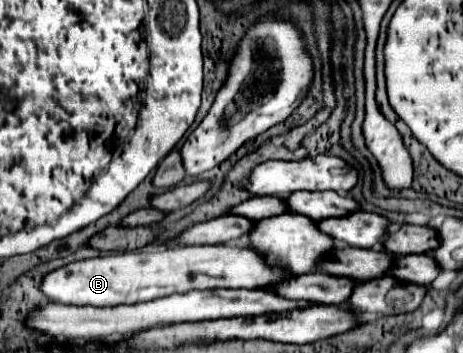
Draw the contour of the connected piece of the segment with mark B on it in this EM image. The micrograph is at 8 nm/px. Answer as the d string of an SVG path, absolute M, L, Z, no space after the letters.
M198 245L198 247L176 247L154 253L118 253L96 259L84 259L68 263L44 277L40 289L50 301L66 305L94 305L114 307L124 303L142 303L168 297L174 293L186 293L192 289L256 289L268 283L282 281L290 275L276 271L264 263L264 259L250 247L228 247L228 245Z

